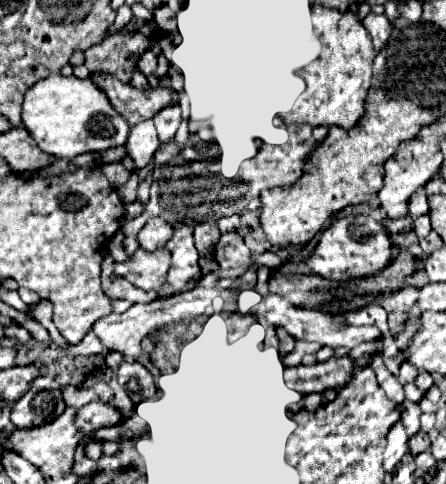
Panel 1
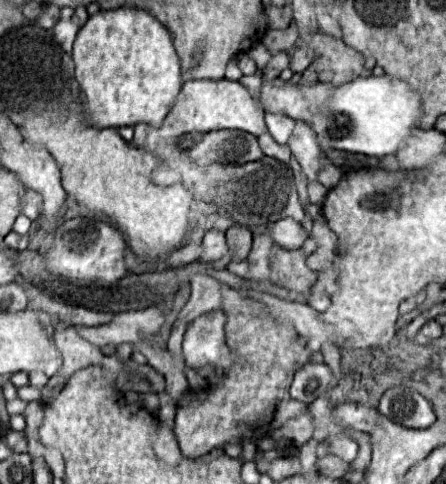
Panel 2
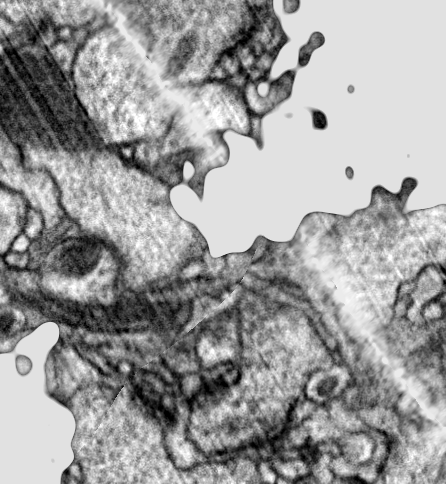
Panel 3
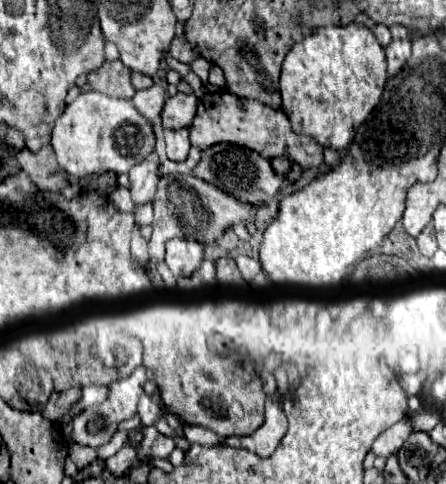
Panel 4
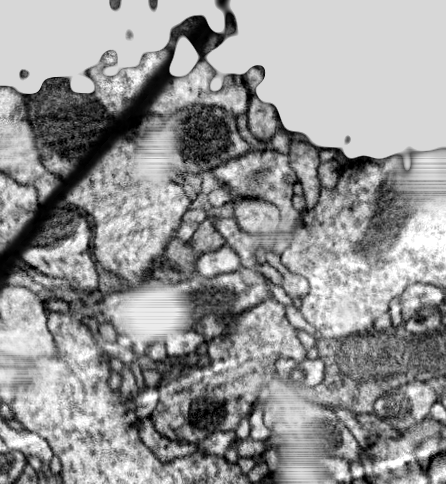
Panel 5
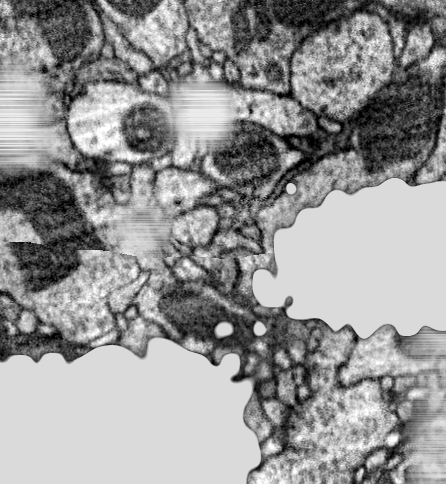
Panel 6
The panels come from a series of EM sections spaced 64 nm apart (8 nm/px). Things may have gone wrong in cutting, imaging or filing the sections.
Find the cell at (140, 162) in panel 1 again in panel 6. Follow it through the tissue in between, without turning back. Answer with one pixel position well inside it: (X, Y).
(141, 177)

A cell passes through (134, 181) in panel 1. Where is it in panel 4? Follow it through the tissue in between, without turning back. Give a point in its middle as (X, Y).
(145, 215)

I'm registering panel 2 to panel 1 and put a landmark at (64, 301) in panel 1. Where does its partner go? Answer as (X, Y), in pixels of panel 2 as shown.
(381, 301)

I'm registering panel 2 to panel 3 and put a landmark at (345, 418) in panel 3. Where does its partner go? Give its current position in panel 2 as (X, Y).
(330, 419)

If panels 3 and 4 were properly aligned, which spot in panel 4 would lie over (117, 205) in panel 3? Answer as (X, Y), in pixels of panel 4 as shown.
(343, 217)

